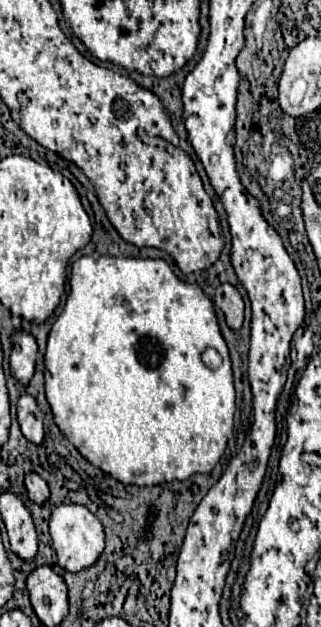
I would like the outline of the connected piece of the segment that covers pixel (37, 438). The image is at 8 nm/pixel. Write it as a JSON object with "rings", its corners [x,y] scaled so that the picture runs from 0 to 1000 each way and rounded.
{"rings":[[[75,628],[56,638],[56,673],[69,683],[69,692],[100,708],[131,708],[131,657],[112,648],[112,638],[93,628]]]}

